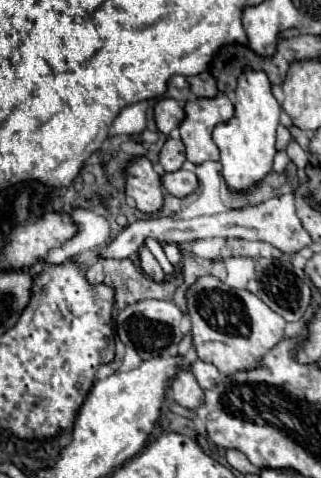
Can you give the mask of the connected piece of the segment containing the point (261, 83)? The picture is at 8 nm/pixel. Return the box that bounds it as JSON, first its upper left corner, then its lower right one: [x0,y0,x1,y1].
[212,68,282,194]

